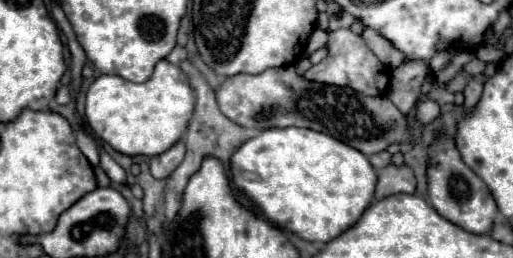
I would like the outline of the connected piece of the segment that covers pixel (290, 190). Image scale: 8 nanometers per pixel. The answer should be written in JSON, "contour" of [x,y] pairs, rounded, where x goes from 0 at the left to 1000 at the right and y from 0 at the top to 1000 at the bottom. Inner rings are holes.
{"contour":[[[520,496],[509,519],[474,550],[450,605],[446,659],[458,721],[509,814],[509,829],[536,860],[544,884],[579,907],[606,938],[641,938],[653,907],[669,907],[700,829],[727,783],[731,659],[712,597],[684,581],[684,566],[637,527],[630,512],[598,496]]]}

